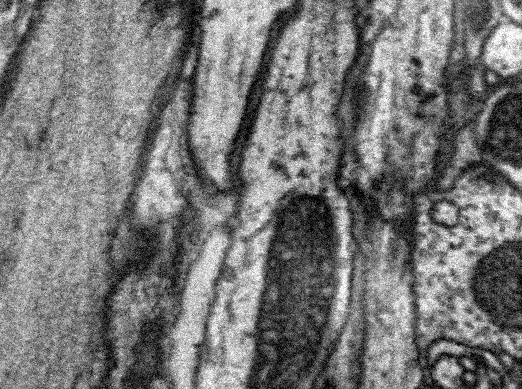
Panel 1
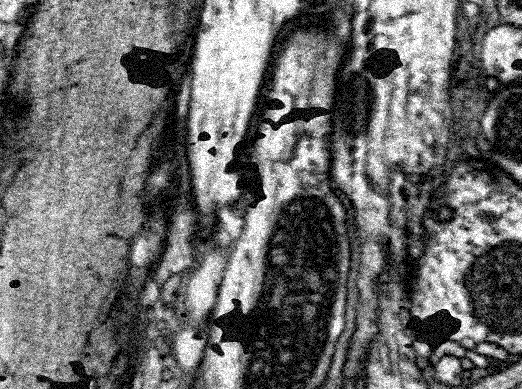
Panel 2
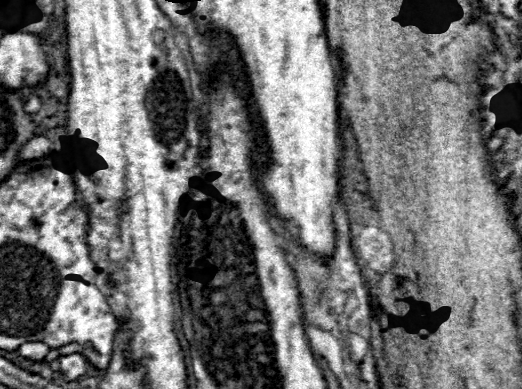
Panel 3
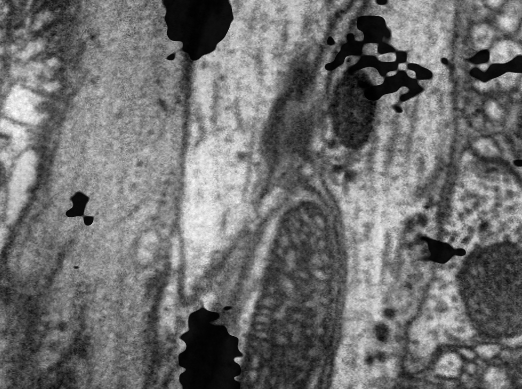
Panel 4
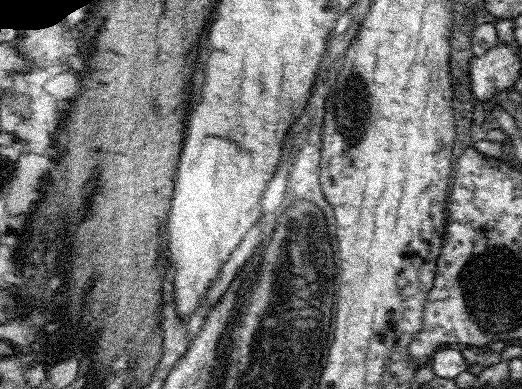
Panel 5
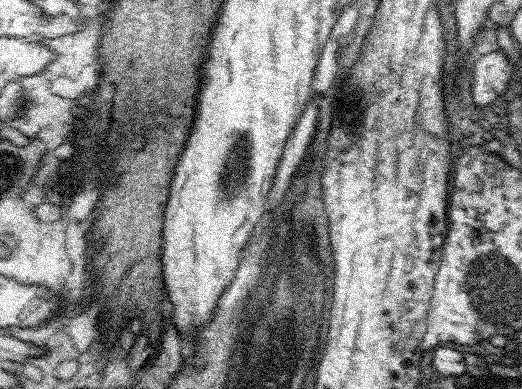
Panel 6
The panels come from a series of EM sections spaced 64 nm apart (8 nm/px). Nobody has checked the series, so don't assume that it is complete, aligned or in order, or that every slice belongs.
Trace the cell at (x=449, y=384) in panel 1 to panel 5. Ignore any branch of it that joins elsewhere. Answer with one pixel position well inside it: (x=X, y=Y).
(x=448, y=364)

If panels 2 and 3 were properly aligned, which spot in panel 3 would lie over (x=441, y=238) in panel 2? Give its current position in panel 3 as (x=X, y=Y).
(x=80, y=238)

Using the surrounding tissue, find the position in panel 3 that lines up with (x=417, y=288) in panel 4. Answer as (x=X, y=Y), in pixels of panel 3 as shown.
(x=104, y=288)

